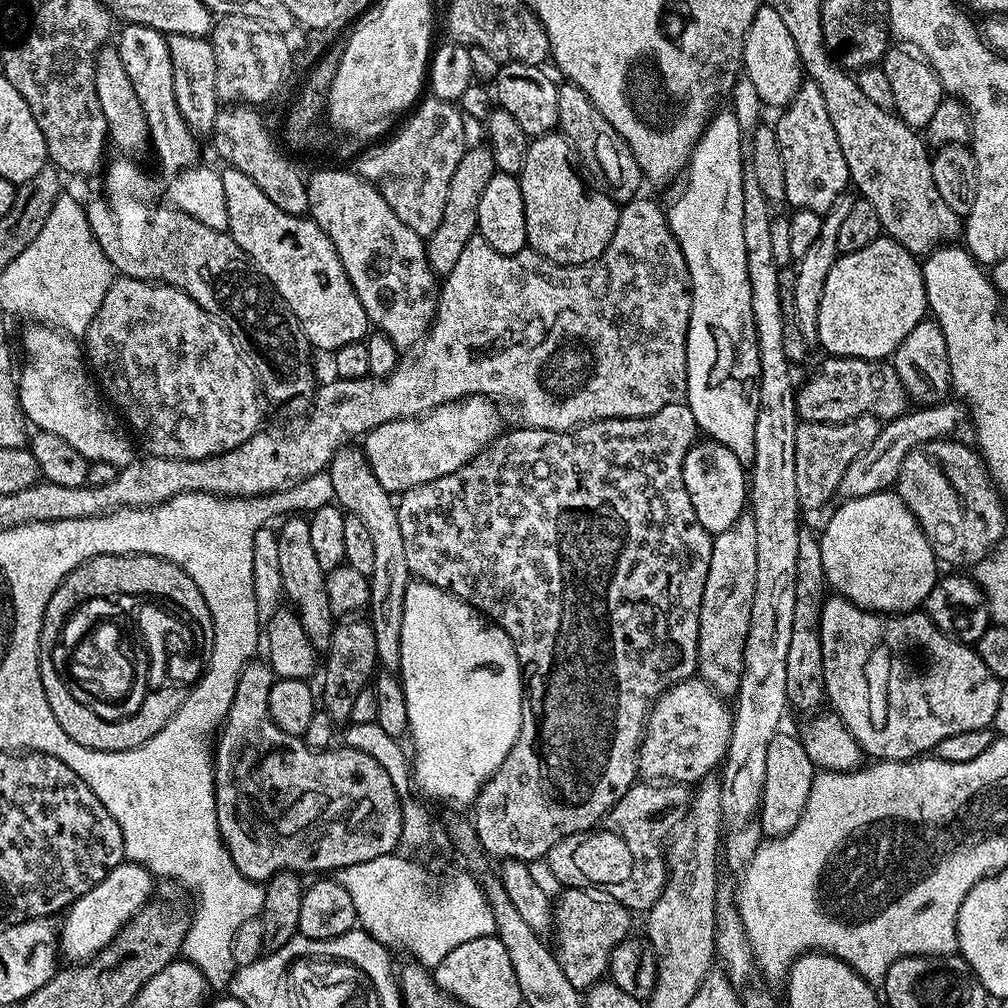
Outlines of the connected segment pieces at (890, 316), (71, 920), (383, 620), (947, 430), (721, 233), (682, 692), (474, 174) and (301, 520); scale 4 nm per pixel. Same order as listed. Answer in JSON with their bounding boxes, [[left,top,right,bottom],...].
[[816,234,928,360],[58,862,152,965],[326,447,414,670],[839,402,966,500],[666,110,760,465],[638,678,733,785],[425,144,496,275],[276,514,334,650]]

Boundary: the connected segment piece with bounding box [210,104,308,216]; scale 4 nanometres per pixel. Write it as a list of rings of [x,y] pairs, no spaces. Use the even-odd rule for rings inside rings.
[[[247,104],[221,107],[220,111],[216,113],[216,121],[210,133],[212,144],[216,147],[217,154],[225,160],[223,163],[242,170],[242,174],[246,174],[250,178],[250,182],[254,182],[254,186],[258,186],[258,190],[262,190],[262,194],[266,194],[266,198],[270,198],[270,202],[274,202],[274,206],[278,206],[278,210],[286,210],[286,214],[303,216],[308,212],[308,185],[305,177],[303,175],[300,177],[299,170],[280,153],[281,145],[278,140],[278,145],[276,145],[271,130],[264,125],[263,118],[256,112],[259,111]]]

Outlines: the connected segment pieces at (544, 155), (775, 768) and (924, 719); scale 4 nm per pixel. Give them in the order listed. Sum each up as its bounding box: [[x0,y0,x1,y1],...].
[[518,130,620,266],[758,730,817,837],[820,595,1001,760]]

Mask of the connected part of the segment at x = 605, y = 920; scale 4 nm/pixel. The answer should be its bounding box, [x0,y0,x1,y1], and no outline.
[554,887,633,990]

